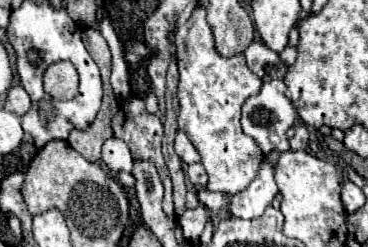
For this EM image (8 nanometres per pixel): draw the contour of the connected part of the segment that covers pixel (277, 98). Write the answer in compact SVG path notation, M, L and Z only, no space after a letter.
M270 80L270 82L262 84L260 94L250 96L246 100L246 104L242 106L242 130L260 144L264 154L270 152L270 148L278 148L282 152L290 150L290 144L286 140L286 130L290 126L294 126L296 110L292 106L292 102L286 98L284 92L286 92L286 86L284 86L282 80Z

